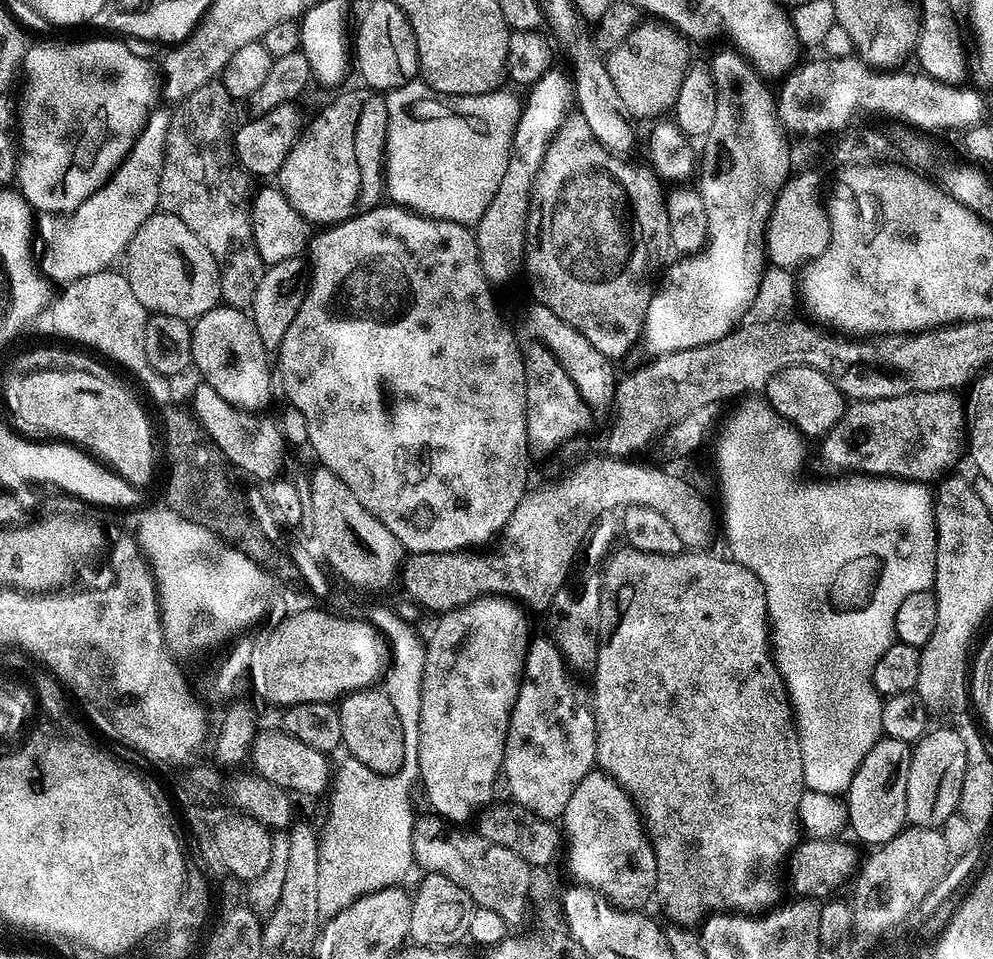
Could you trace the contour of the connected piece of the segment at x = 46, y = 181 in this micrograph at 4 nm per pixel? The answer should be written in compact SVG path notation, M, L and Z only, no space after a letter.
M120 38L112 40L84 40L81 44L36 44L25 47L24 63L22 65L22 80L24 76L24 89L18 96L18 148L19 156L16 162L15 183L18 191L23 196L29 208L40 214L71 214L75 212L90 194L97 192L109 178L112 171L120 165L130 154L136 140L142 134L144 128L149 127L150 119L148 115L152 112L152 107L156 104L156 99L162 96L162 80L158 75L158 68L151 64L144 56L139 56L136 52L131 52L127 48L125 41Z

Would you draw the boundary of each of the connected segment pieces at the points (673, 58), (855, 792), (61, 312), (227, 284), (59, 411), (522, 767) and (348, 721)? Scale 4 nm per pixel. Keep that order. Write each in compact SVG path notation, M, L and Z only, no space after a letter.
M637 23L636 29L606 56L610 78L619 97L625 100L626 110L632 118L671 113L676 107L682 78L686 78L689 63L693 59L688 49L689 41L683 33L667 23L650 23Z
M881 738L854 774L846 793L847 827L864 844L879 846L903 832L906 814L906 774L910 770L912 750L906 742Z
M104 269L92 275L86 275L82 279L76 279L66 284L62 289L60 298L51 301L48 308L50 324L53 330L60 336L68 339L69 343L90 349L99 355L109 356L110 359L122 364L130 370L146 386L153 400L159 406L169 405L172 398L173 381L164 375L158 374L150 362L147 361L145 348L145 326L148 324L147 308L142 306L131 289L128 277L125 273L116 272L115 269Z
M215 79L211 80L206 86L198 86L198 90L194 90L194 94L190 94L185 100L179 101L175 105L176 112L173 116L169 115L167 117L168 128L166 130L166 138L164 139L164 165L162 166L162 182L160 183L160 208L163 211L174 214L178 218L182 218L182 222L186 222L186 226L190 226L190 230L194 230L194 234L198 234L198 238L202 241L202 246L206 246L206 250L210 250L210 254L214 254L214 262L220 271L220 295L223 303L244 310L251 305L254 298L254 290L258 290L258 282L262 278L266 265L264 259L258 254L258 250L254 246L252 205L250 203L254 195L254 187L252 188L253 181L250 179L248 173L238 166L234 144L230 139L230 128L228 132L228 104L231 105L232 103L232 96L226 90L224 83L219 79Z
M46 370L25 376L13 375L4 388L4 400L8 403L10 424L21 436L35 441L63 441L91 453L113 472L128 480L136 489L144 490L152 480L152 428L144 408L107 375L94 378L94 374L82 374L78 370Z
M533 639L529 643L524 659L524 678L508 720L508 737L504 747L502 774L510 782L512 800L543 820L553 822L563 817L566 802L570 802L570 794L574 794L574 786L578 786L578 782L596 768L596 718L587 707L580 708L568 677L570 674L564 657L551 639Z
M360 689L348 693L339 701L337 709L340 718L341 745L343 749L346 748L349 751L347 753L351 759L362 762L364 766L369 766L370 770L374 770L375 773L397 775L405 760L404 734L398 715L383 689Z

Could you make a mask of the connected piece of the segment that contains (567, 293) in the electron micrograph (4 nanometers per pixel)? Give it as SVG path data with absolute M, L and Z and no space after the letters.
M580 118L576 121L565 122L558 131L558 138L552 139L548 143L542 164L537 170L536 180L532 183L532 197L528 206L528 237L524 243L524 266L523 271L528 272L528 280L532 283L532 292L537 301L545 304L550 310L554 310L554 314L558 314L558 318L562 318L562 322L566 322L570 326L574 326L574 330L578 330L578 334L582 334L582 338L586 338L586 342L590 342L590 346L594 346L594 350L598 350L603 356L607 356L609 360L619 361L619 356L624 356L632 347L637 347L638 341L641 339L644 331L644 319L646 318L646 310L650 306L650 298L654 291L654 283L652 284L652 275L656 272L656 259L660 256L663 248L669 247L668 239L670 238L670 226L668 225L668 215L666 214L665 189L662 187L662 181L655 171L647 163L644 164L623 164L619 155L613 154L607 148L593 139L591 130Z

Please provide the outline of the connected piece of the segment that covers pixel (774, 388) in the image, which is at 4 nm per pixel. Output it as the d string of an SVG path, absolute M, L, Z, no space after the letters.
M805 364L778 370L766 382L762 396L783 420L790 421L808 438L811 436L820 438L827 434L838 422L846 407L845 396L838 390L838 386L834 386L828 373L814 370Z

